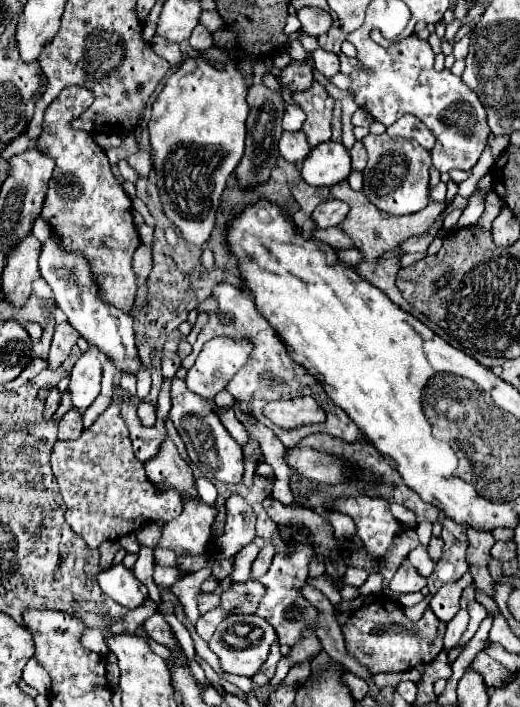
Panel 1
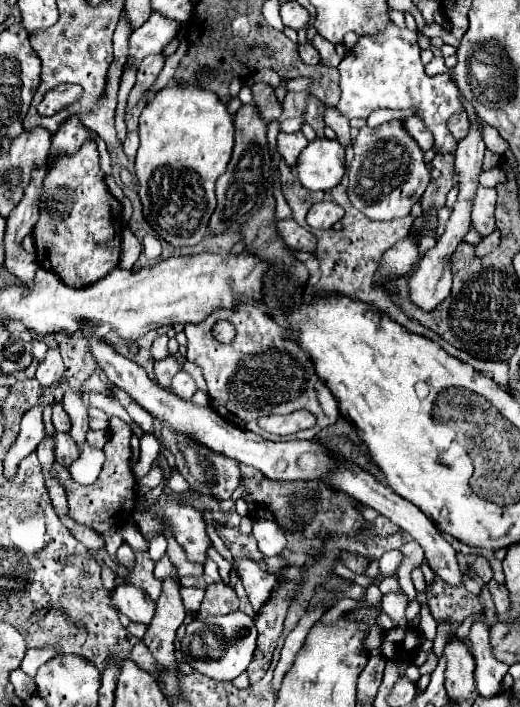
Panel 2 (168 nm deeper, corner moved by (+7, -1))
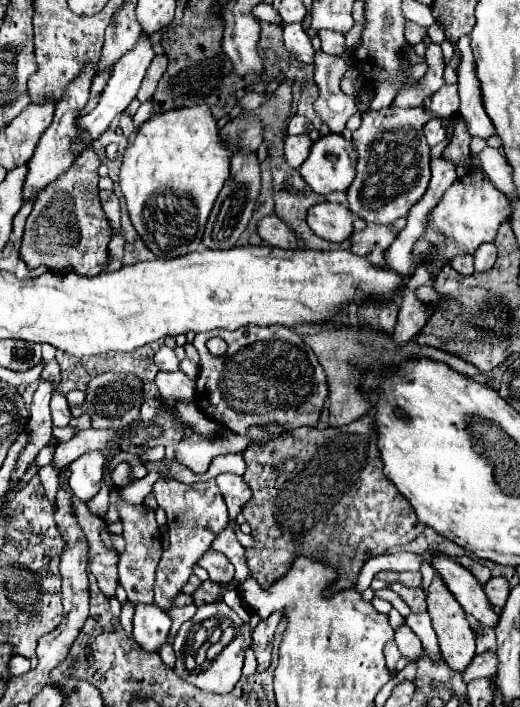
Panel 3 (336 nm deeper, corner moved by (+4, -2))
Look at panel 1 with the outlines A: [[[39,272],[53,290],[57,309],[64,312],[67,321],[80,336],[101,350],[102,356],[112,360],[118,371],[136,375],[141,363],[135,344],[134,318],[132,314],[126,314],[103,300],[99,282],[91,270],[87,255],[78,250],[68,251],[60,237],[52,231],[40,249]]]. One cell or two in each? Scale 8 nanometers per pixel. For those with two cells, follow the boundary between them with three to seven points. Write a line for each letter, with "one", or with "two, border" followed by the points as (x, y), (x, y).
A: one

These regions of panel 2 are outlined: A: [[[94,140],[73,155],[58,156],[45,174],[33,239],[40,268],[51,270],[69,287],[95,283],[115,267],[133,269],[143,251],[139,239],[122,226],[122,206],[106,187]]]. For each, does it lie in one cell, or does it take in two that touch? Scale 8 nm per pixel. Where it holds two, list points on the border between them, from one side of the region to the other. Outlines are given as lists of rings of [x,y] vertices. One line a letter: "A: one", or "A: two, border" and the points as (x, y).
A: two, border (124, 228), (121, 231), (119, 265)

